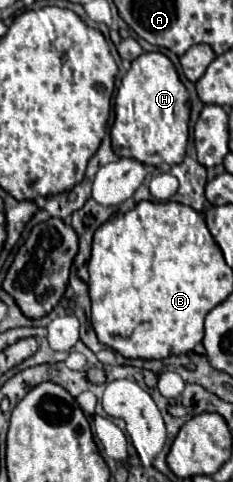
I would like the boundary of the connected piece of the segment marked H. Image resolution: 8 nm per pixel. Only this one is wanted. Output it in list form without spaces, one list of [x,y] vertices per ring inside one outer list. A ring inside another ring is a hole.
[[[160,51],[142,53],[122,77],[114,99],[112,149],[120,157],[132,157],[146,165],[176,165],[184,159],[188,144],[190,103],[174,63]]]

